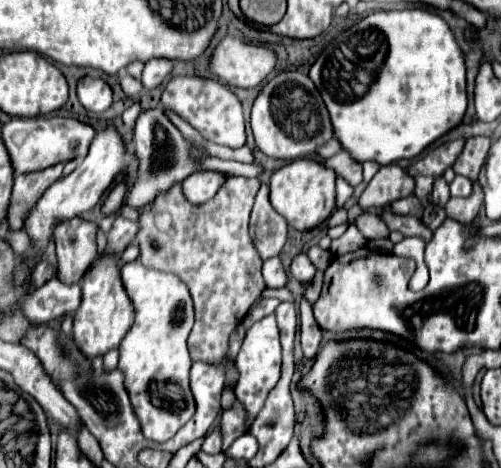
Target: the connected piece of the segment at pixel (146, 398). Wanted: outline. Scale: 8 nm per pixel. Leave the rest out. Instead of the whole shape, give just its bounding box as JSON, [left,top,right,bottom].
[118,262,194,442]

